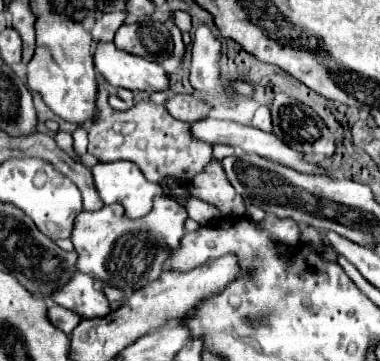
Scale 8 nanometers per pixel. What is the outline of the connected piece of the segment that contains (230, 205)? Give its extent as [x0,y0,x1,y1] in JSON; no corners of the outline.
[190,160,246,218]

